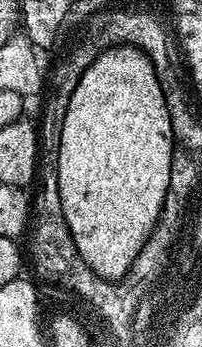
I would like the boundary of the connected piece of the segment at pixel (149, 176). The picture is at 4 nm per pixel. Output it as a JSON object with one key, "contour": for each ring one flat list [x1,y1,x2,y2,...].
{"contour":[[117,45,103,50,76,84,76,88,72,92,72,100,68,100,68,112,64,116,63,126,65,127,65,134,63,134,62,142,61,176,62,199,65,202,66,217,70,219,75,238,78,240,86,258,89,258,90,265,94,266,95,270,101,270,102,274,120,274,129,265,134,256,134,251,138,250,139,242,142,242,142,238,148,241,155,233,158,218,162,214,164,196,168,192,170,165,172,164,172,152,174,151,174,133,172,132,172,120,166,103,166,93,162,91,162,85,156,76,150,57,131,45]]}

